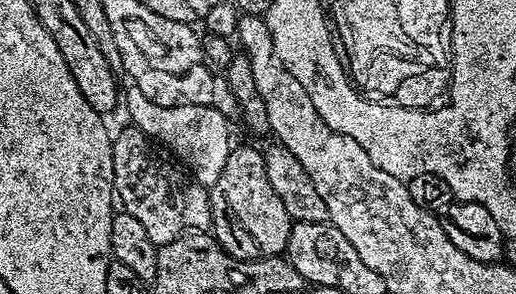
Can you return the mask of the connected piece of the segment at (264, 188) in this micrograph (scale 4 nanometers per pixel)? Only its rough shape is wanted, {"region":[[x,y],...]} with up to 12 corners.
{"region":[[230,148],[215,193],[256,252],[286,252],[290,221],[265,154]]}

